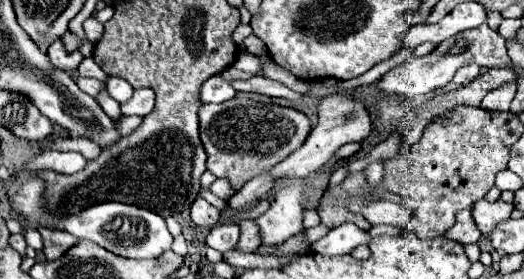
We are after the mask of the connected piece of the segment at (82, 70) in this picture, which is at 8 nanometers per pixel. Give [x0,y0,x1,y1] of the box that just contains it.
[77,57,107,83]

